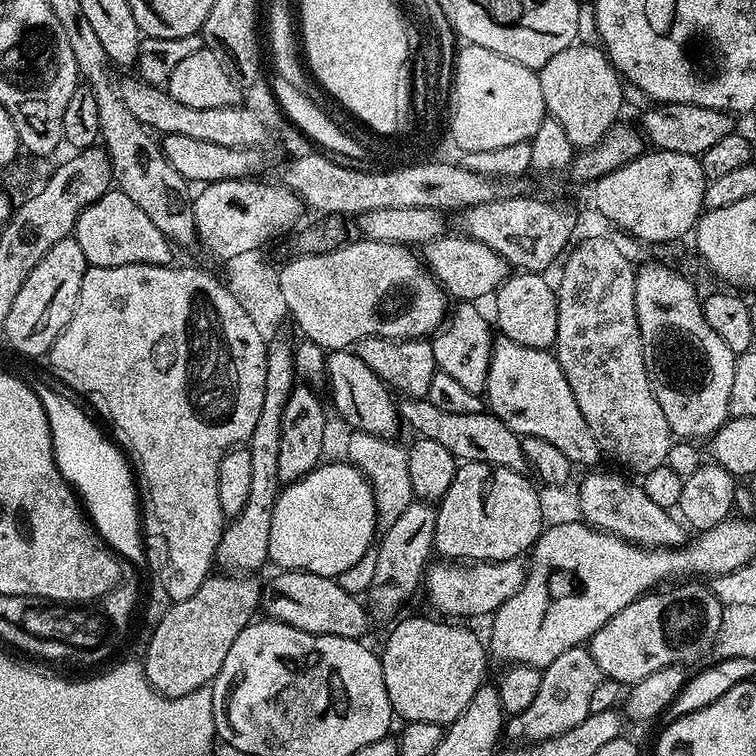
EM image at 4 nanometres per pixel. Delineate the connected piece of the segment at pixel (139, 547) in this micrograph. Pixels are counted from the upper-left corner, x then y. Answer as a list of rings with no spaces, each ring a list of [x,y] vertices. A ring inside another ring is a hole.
[[[44,384],[35,385],[34,391],[48,415],[56,465],[78,493],[97,532],[113,553],[119,554],[125,561],[142,559],[144,552],[146,556],[146,544],[144,548],[140,541],[142,512],[138,507],[138,484],[125,453],[107,435],[104,437],[88,421],[87,414],[74,401],[63,396],[63,391],[55,392]],[[68,424],[80,424],[80,428],[68,428]]]

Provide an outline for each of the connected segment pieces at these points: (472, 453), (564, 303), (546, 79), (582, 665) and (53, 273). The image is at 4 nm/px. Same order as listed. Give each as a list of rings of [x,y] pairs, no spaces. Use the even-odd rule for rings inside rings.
[[[404,398],[399,401],[400,418],[416,431],[415,435],[422,440],[439,442],[446,446],[457,461],[465,464],[493,464],[496,468],[509,468],[515,472],[524,472],[524,451],[522,439],[516,435],[506,422],[502,422],[493,412],[487,410],[478,414],[449,414],[434,406],[427,398]]]
[[[592,236],[574,248],[567,253],[568,261],[567,256],[563,261],[565,264],[564,273],[560,276],[560,289],[554,292],[554,355],[562,366],[578,408],[601,451],[643,476],[667,463],[672,433],[655,396],[645,364],[641,332],[635,314],[637,269],[628,261],[627,254],[604,236]]]
[[[571,44],[538,70],[547,115],[562,122],[566,138],[570,138],[576,150],[595,146],[606,130],[621,119],[620,107],[624,104],[625,85],[620,73],[608,60],[603,47],[593,44]]]
[[[579,646],[567,649],[558,655],[550,666],[541,671],[538,694],[534,694],[534,702],[526,706],[526,710],[509,715],[508,725],[504,732],[517,746],[525,744],[541,744],[543,740],[554,738],[558,734],[566,734],[566,730],[574,730],[578,722],[582,722],[592,712],[590,698],[602,679],[598,662],[588,653],[587,647]]]
[[[69,238],[48,245],[48,253],[30,270],[30,278],[22,282],[22,290],[18,290],[18,298],[14,298],[14,306],[10,306],[10,314],[6,317],[6,326],[2,336],[16,352],[24,356],[43,357],[52,348],[55,338],[48,328],[64,328],[76,309],[78,294],[82,290],[82,278],[90,265],[82,254],[82,246],[74,238]]]

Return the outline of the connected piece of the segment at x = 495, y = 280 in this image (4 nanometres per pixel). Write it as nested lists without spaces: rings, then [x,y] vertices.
[[[441,234],[435,240],[427,241],[423,248],[423,263],[427,271],[436,277],[445,293],[456,302],[480,302],[483,296],[490,295],[510,273],[508,263],[497,252],[490,250],[490,246],[471,240],[463,234]]]

